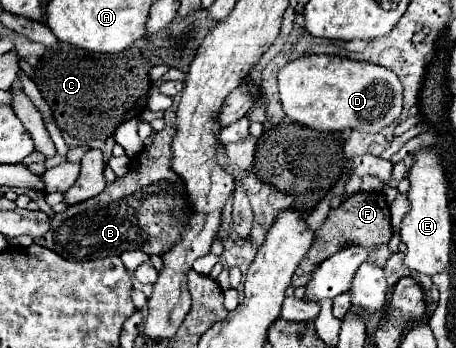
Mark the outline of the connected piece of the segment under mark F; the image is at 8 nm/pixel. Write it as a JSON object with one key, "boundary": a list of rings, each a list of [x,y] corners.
{"boundary":[[[360,192],[360,194],[354,194],[354,196],[346,198],[340,208],[330,210],[326,222],[316,230],[312,248],[308,250],[308,254],[302,260],[302,264],[296,268],[296,274],[298,276],[310,274],[316,264],[324,262],[326,258],[330,258],[338,250],[342,250],[346,246],[352,246],[352,244],[366,246],[370,250],[368,262],[374,262],[378,266],[384,266],[386,260],[392,256],[392,252],[388,248],[391,236],[390,210],[388,210],[388,202],[386,202],[384,194],[382,192]]]}

